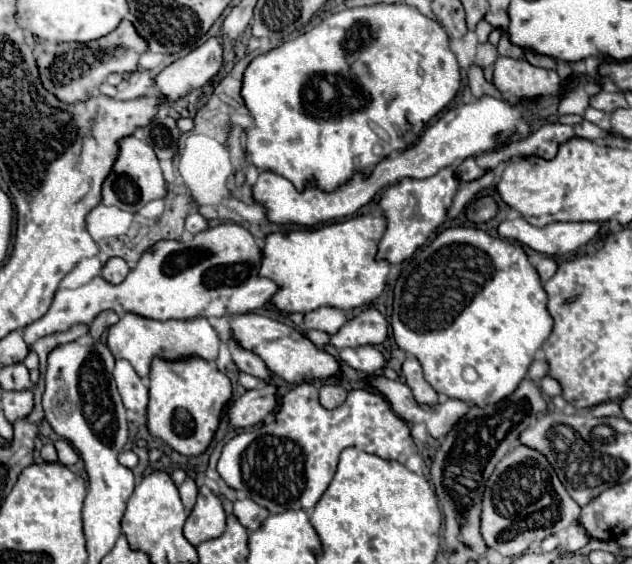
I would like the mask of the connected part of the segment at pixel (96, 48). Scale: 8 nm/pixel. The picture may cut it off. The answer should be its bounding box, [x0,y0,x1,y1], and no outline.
[37,20,147,102]

